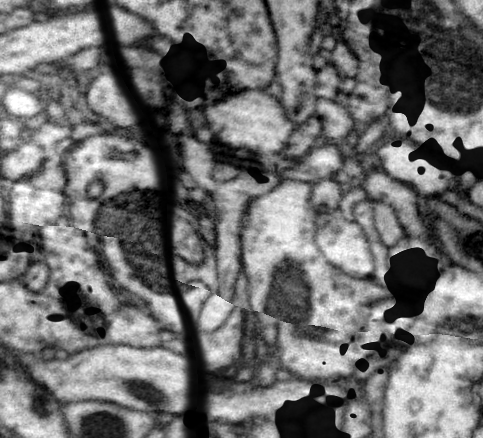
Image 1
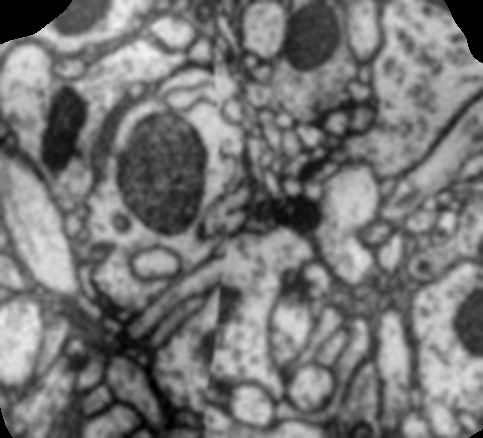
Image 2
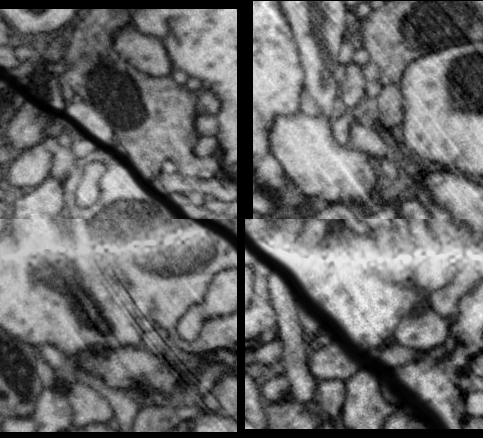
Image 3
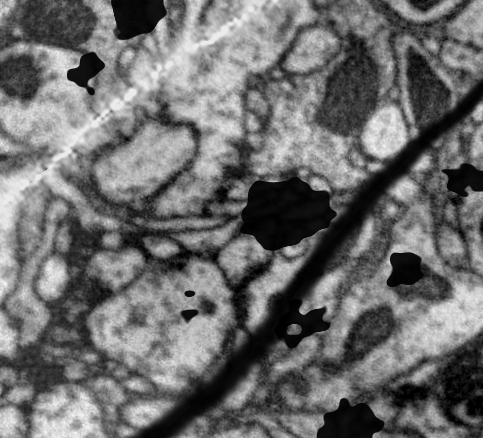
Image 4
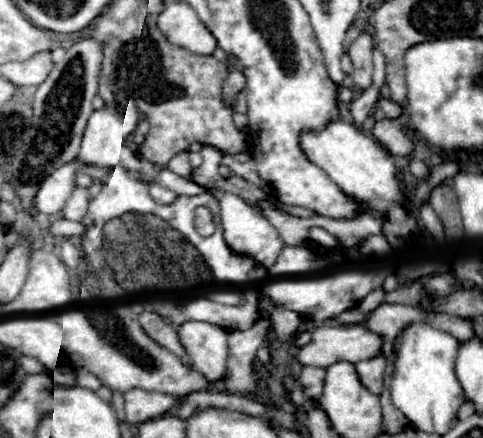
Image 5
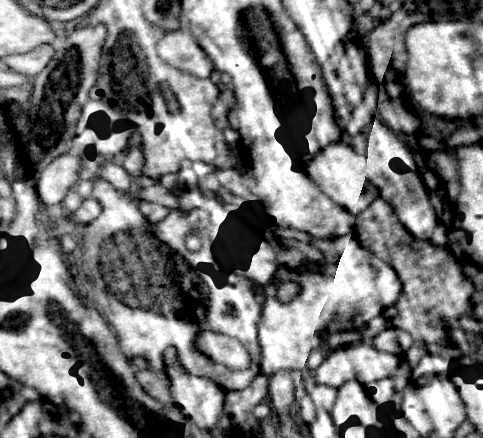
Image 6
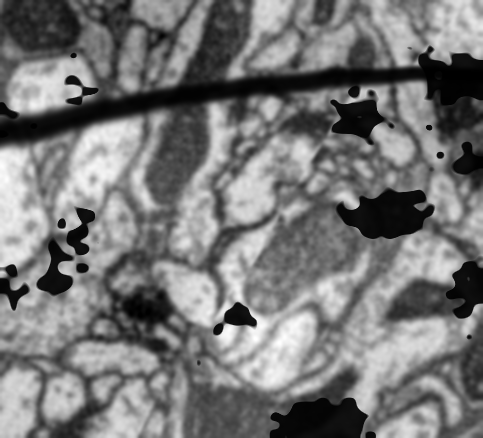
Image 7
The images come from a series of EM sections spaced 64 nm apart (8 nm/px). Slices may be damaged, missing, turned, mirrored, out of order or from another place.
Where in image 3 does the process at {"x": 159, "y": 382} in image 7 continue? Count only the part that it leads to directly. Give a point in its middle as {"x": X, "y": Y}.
{"x": 332, "y": 392}

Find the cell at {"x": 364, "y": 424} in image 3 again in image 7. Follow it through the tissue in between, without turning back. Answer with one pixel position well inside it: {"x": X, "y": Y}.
{"x": 113, "y": 434}

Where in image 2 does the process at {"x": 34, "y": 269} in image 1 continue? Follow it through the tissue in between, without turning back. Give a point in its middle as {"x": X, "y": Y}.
{"x": 71, "y": 68}

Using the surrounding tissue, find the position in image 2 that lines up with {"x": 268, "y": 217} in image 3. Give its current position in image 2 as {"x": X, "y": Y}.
{"x": 276, "y": 218}

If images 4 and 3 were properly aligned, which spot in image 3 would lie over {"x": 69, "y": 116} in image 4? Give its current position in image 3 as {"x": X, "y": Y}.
{"x": 421, "y": 126}

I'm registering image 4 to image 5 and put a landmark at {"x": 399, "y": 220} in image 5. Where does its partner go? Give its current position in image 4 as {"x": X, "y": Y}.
{"x": 88, "y": 217}

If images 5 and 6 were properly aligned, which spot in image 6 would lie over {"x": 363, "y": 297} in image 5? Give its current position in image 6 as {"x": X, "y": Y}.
{"x": 369, "y": 321}

